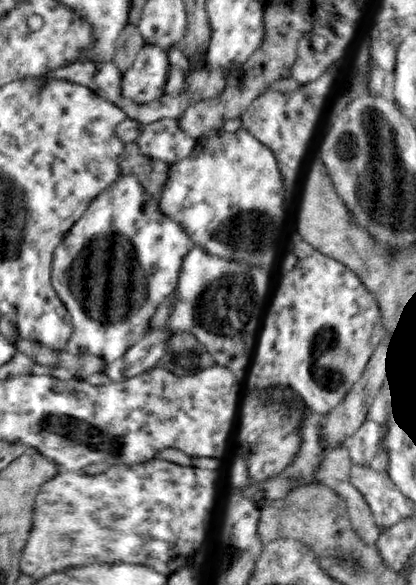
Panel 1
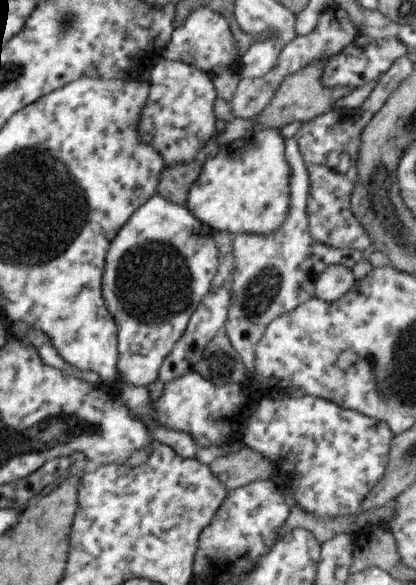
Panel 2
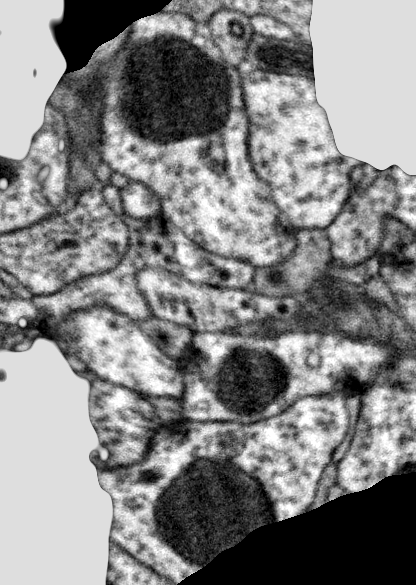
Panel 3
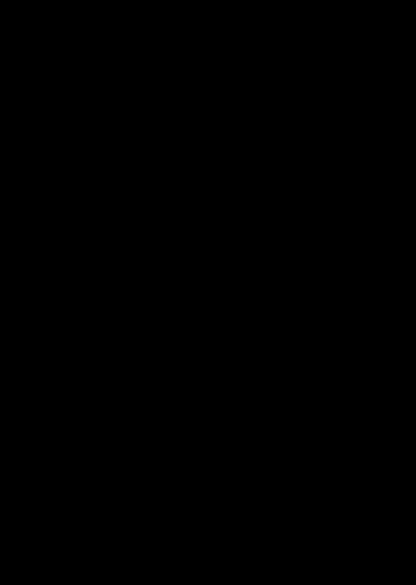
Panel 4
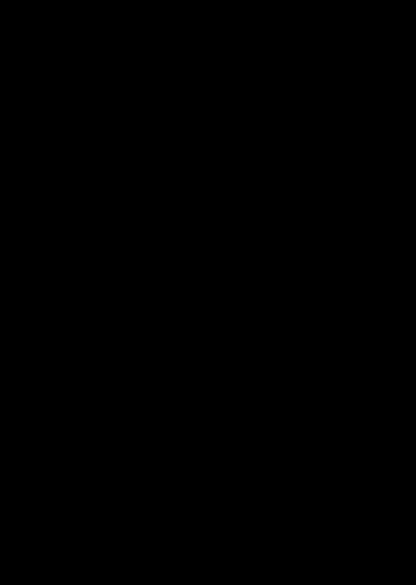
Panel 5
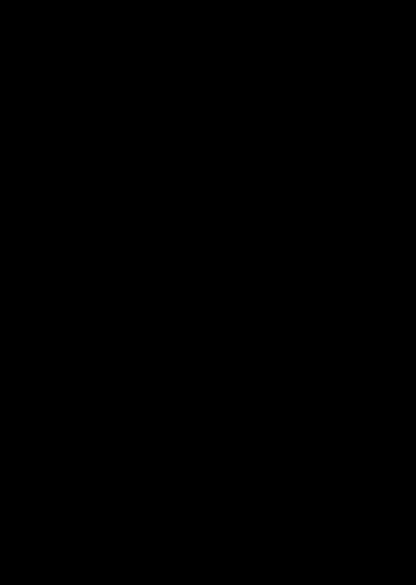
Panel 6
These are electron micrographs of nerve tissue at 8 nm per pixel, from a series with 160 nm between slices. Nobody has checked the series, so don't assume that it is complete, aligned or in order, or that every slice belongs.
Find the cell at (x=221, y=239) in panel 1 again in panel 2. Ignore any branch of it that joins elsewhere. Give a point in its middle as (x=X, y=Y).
(x=245, y=189)

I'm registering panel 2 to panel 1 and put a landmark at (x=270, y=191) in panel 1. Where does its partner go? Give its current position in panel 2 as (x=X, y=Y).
(x=305, y=195)

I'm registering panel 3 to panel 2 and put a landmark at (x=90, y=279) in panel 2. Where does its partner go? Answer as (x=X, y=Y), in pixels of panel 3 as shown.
(x=259, y=434)

